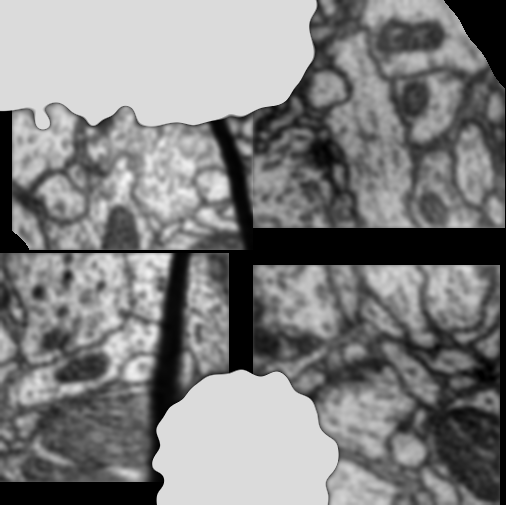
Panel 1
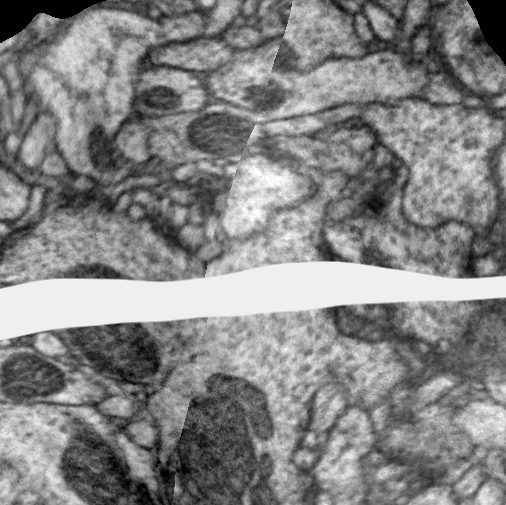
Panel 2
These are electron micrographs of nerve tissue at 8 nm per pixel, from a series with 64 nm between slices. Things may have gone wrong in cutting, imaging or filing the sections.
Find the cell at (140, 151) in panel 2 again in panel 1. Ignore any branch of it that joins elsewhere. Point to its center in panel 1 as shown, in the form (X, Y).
(328, 90)

